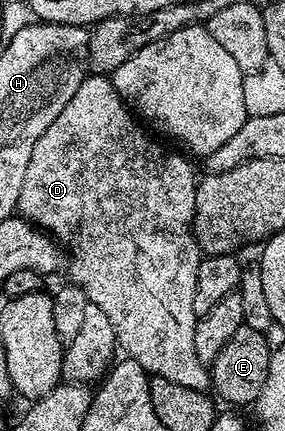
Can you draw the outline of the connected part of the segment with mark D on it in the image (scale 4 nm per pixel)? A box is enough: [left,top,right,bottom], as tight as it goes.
[18,75,210,392]

